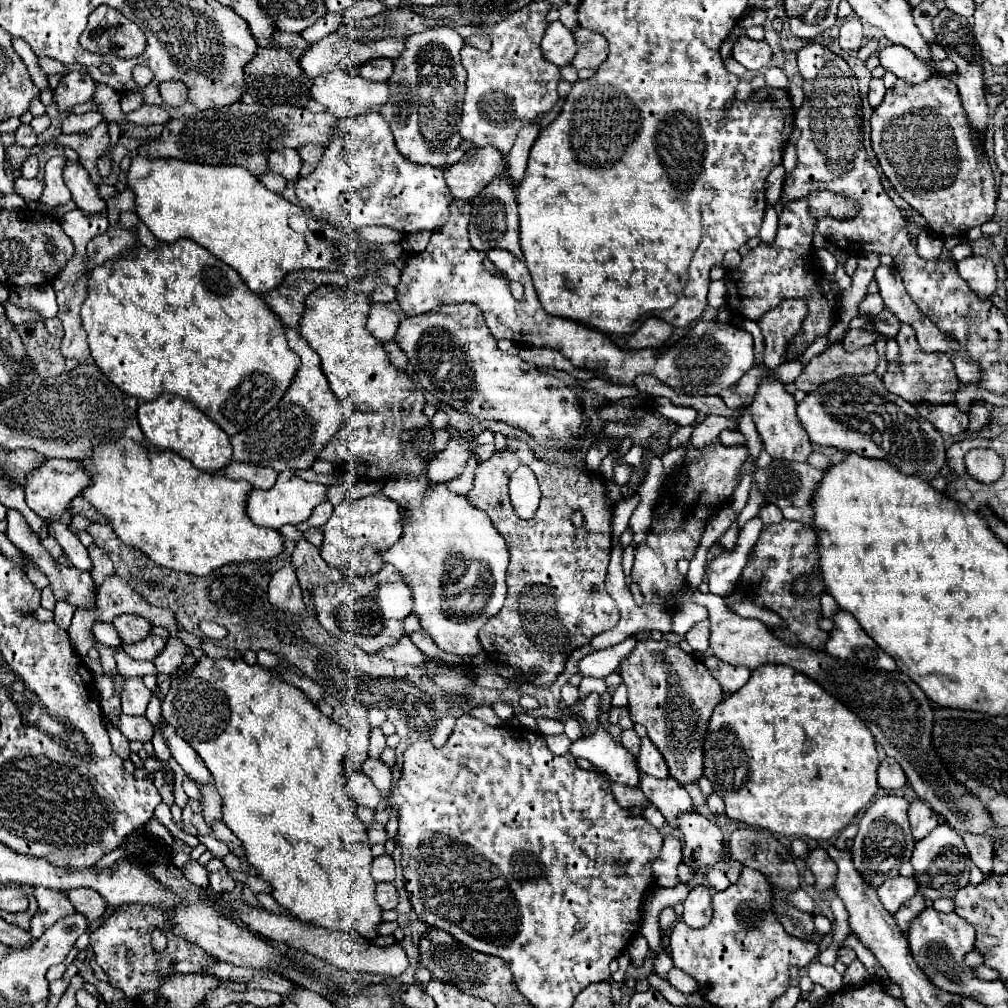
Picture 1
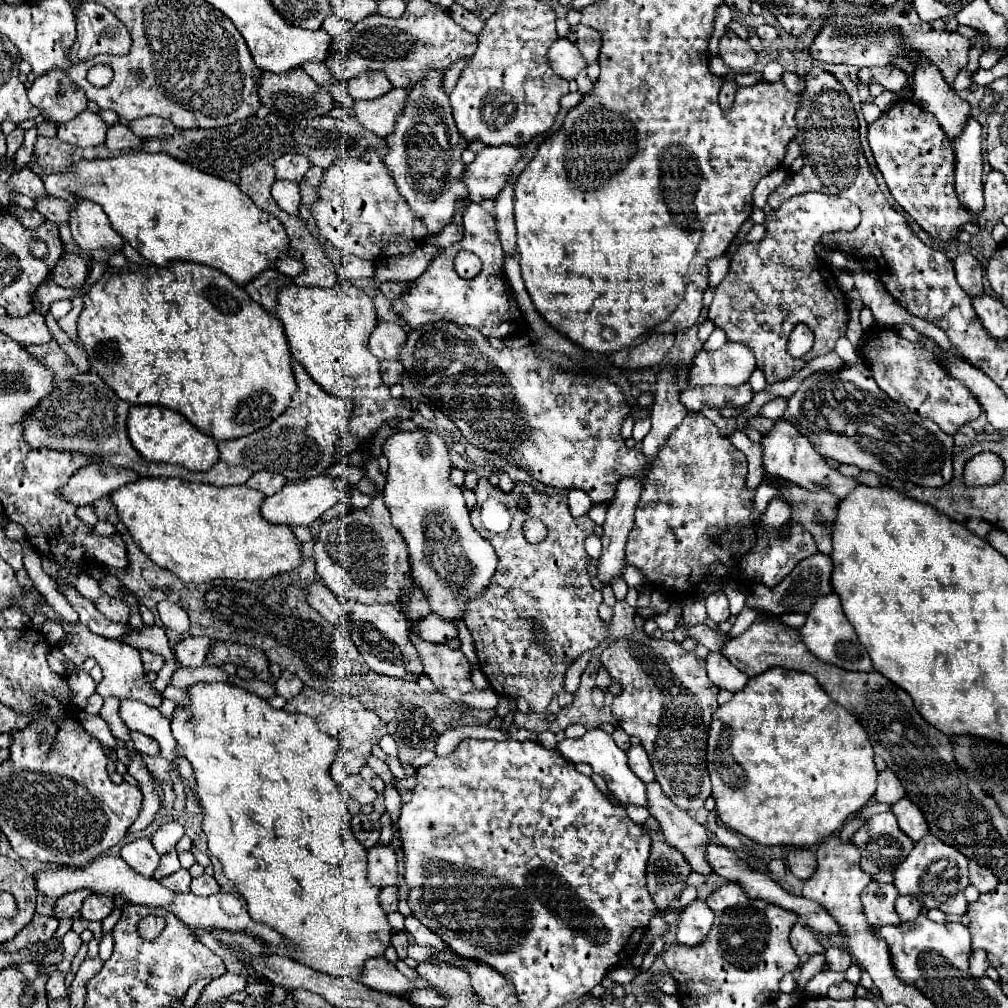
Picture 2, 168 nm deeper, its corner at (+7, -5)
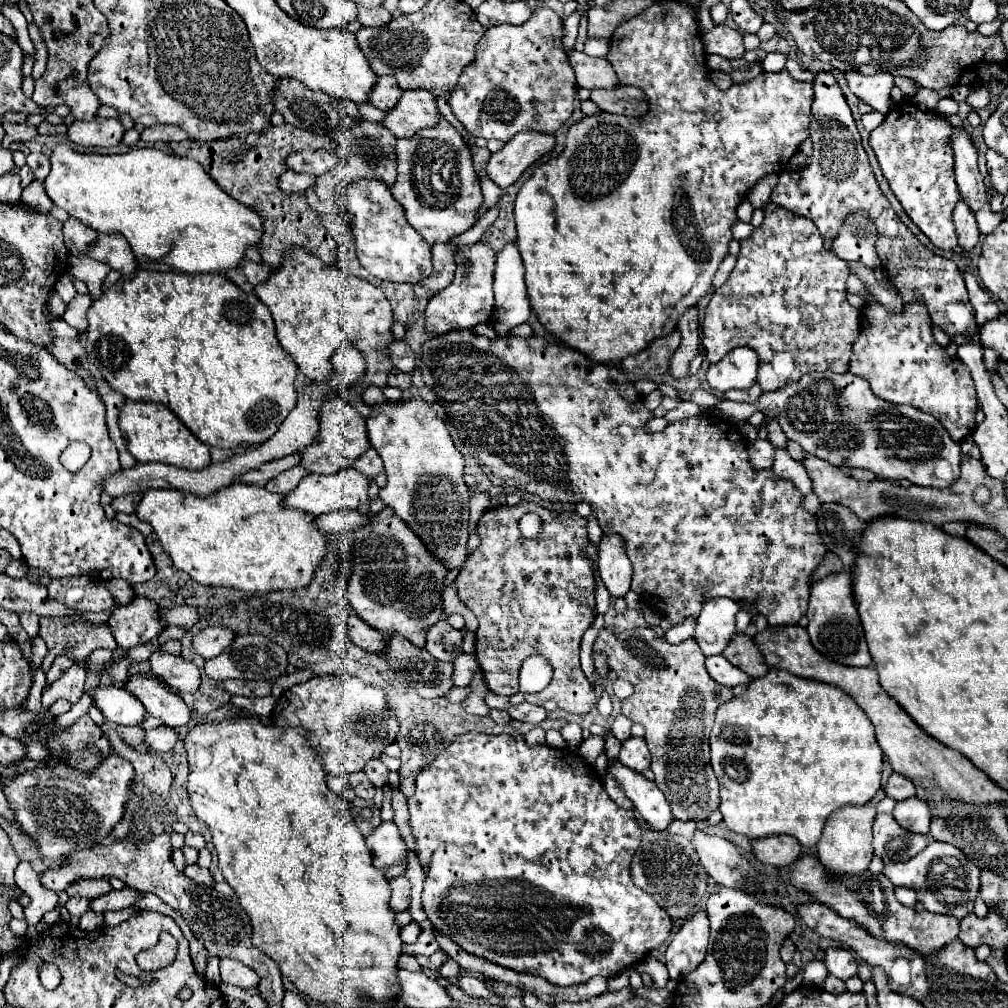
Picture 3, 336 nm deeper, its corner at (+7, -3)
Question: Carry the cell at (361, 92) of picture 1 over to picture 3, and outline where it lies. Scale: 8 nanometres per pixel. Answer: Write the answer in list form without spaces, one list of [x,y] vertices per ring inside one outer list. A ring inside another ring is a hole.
[[[405,90],[401,100],[385,114],[383,126],[397,138],[413,136],[417,130],[435,126],[439,112],[435,106],[435,96],[427,90]]]

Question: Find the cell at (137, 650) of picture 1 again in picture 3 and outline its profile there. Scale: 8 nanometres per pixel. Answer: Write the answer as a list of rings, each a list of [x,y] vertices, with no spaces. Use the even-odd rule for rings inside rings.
[[[153,652],[149,658],[151,672],[171,684],[171,688],[185,690],[185,692],[195,692],[201,682],[201,672],[199,668],[183,660],[181,656],[173,656],[169,652]]]

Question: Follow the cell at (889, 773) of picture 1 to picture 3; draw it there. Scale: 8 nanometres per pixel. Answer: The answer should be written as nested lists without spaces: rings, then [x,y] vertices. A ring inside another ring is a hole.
[[[893,772],[885,784],[885,794],[893,800],[905,800],[905,798],[915,796],[915,786],[905,776],[899,776]]]

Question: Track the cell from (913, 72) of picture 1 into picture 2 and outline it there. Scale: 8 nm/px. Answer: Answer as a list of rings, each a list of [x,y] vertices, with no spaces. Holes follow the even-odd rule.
[[[861,68],[857,72],[857,78],[865,86],[881,84],[885,90],[891,90],[891,92],[899,92],[907,82],[905,72],[899,68]]]

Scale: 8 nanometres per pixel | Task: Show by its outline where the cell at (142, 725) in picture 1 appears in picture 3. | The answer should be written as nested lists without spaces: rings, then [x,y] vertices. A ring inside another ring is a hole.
[[[161,726],[161,728],[145,732],[145,744],[151,746],[153,750],[169,752],[175,746],[175,742],[177,742],[177,732],[173,728]]]

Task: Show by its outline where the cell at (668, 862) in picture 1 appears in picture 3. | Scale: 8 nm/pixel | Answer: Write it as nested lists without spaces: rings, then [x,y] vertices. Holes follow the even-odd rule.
[[[665,832],[643,834],[639,850],[633,856],[631,876],[633,882],[647,894],[651,894],[671,918],[687,918],[691,910],[701,904],[707,888],[707,874],[703,872],[703,866],[699,864],[699,858],[689,840]]]

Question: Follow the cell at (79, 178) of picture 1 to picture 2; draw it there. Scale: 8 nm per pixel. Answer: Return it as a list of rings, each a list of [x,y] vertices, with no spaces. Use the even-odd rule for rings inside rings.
[[[79,202],[71,210],[71,234],[79,248],[93,252],[97,248],[103,250],[121,250],[125,240],[117,234],[111,224],[107,222],[107,214],[95,202]]]

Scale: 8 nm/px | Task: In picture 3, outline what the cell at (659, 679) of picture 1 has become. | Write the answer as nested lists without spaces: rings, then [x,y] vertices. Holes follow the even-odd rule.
[[[635,628],[631,632],[613,634],[609,630],[599,632],[593,652],[599,652],[607,658],[609,670],[615,672],[619,678],[629,680],[635,688],[635,694],[623,700],[621,710],[623,714],[645,728],[645,742],[651,752],[651,770],[655,774],[655,784],[665,794],[667,802],[671,804],[673,816],[679,820],[703,820],[713,810],[719,808],[719,782],[713,774],[709,764],[709,734],[713,728],[715,710],[733,698],[731,688],[723,688],[715,684],[705,670],[705,656],[699,652],[695,640],[683,640],[681,644],[669,644],[663,636],[659,636],[653,628]]]

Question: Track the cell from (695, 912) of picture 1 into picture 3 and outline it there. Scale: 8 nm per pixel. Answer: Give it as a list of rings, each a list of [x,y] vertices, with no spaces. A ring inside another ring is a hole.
[[[697,910],[691,918],[683,922],[681,928],[675,930],[675,936],[671,944],[665,950],[665,966],[669,970],[671,980],[677,980],[691,970],[697,968],[699,962],[703,962],[709,942],[709,924],[707,924],[707,912]]]

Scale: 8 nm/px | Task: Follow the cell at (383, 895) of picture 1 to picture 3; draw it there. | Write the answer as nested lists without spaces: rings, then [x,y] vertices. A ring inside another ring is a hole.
[[[397,876],[397,878],[391,878],[389,884],[391,884],[391,902],[389,902],[389,906],[395,912],[407,910],[409,908],[409,890],[411,890],[409,880],[405,876]]]

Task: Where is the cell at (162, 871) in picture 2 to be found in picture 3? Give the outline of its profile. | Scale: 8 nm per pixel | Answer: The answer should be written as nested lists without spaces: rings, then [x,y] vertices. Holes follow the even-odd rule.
[[[161,834],[161,836],[153,838],[149,844],[135,844],[131,840],[129,842],[125,842],[125,840],[123,842],[113,842],[109,846],[97,844],[95,848],[71,854],[67,866],[47,870],[41,876],[41,882],[43,882],[43,886],[47,886],[51,890],[61,892],[71,882],[75,882],[75,880],[79,880],[83,876],[85,878],[111,878],[111,876],[117,876],[129,888],[135,888],[139,892],[157,894],[165,904],[169,904],[173,910],[177,910],[187,920],[187,924],[191,926],[195,938],[205,944],[205,948],[209,950],[211,956],[235,958],[235,960],[247,964],[249,968],[253,968],[259,974],[257,992],[259,992],[261,1000],[267,1006],[281,1004],[283,1002],[283,982],[281,982],[279,966],[267,954],[259,952],[259,948],[253,946],[253,942],[251,942],[253,928],[251,928],[251,920],[249,920],[247,912],[243,912],[243,908],[235,900],[231,900],[231,898],[227,898],[223,894],[217,894],[209,886],[195,884],[191,878],[177,872],[171,854],[173,854],[173,846],[171,846],[171,836],[169,834]]]

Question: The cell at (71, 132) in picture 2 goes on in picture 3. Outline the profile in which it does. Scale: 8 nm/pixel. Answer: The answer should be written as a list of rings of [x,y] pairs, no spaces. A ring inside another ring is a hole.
[[[93,118],[87,122],[75,120],[67,128],[67,138],[79,146],[115,146],[121,142],[123,126],[117,118]]]

